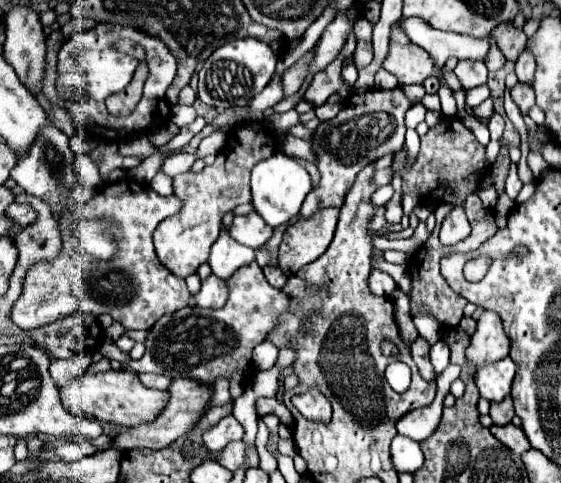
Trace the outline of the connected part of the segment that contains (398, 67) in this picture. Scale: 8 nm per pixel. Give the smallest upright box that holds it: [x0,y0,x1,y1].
[383,23,461,91]

